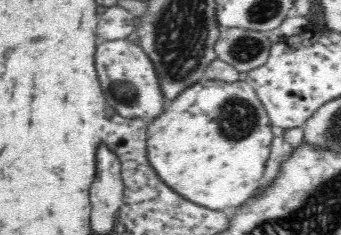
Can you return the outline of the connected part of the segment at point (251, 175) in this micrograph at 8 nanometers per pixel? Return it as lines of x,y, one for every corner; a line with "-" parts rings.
203,78
192,84
189,88
185,88
183,92
179,93
179,96
175,100
167,102
162,110
161,114
155,118
154,122
147,128
147,159
151,163
152,168
155,170
156,175
159,175
159,179
163,180
169,188
173,188
173,191
179,193
184,199
195,204
210,208
213,210
223,210
223,208
231,208
231,206
239,206
243,204
249,196
253,196
257,192
257,188
261,186
259,180
263,178
263,170
265,170
265,162
269,158
269,146
273,140
273,132
271,131
271,125
269,115
265,112
263,103
259,100
255,89
247,84
247,81
237,80
235,82
227,83
218,80
209,80

